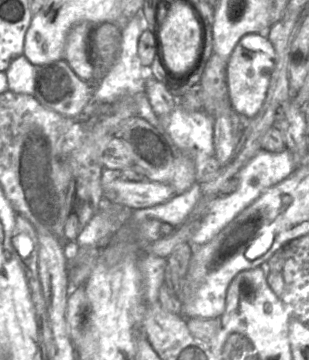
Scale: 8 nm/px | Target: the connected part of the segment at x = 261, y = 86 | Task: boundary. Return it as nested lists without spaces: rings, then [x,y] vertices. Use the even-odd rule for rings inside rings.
[[[246,34],[236,45],[227,62],[226,76],[232,107],[241,117],[251,120],[262,109],[276,64],[277,53],[265,35]]]

